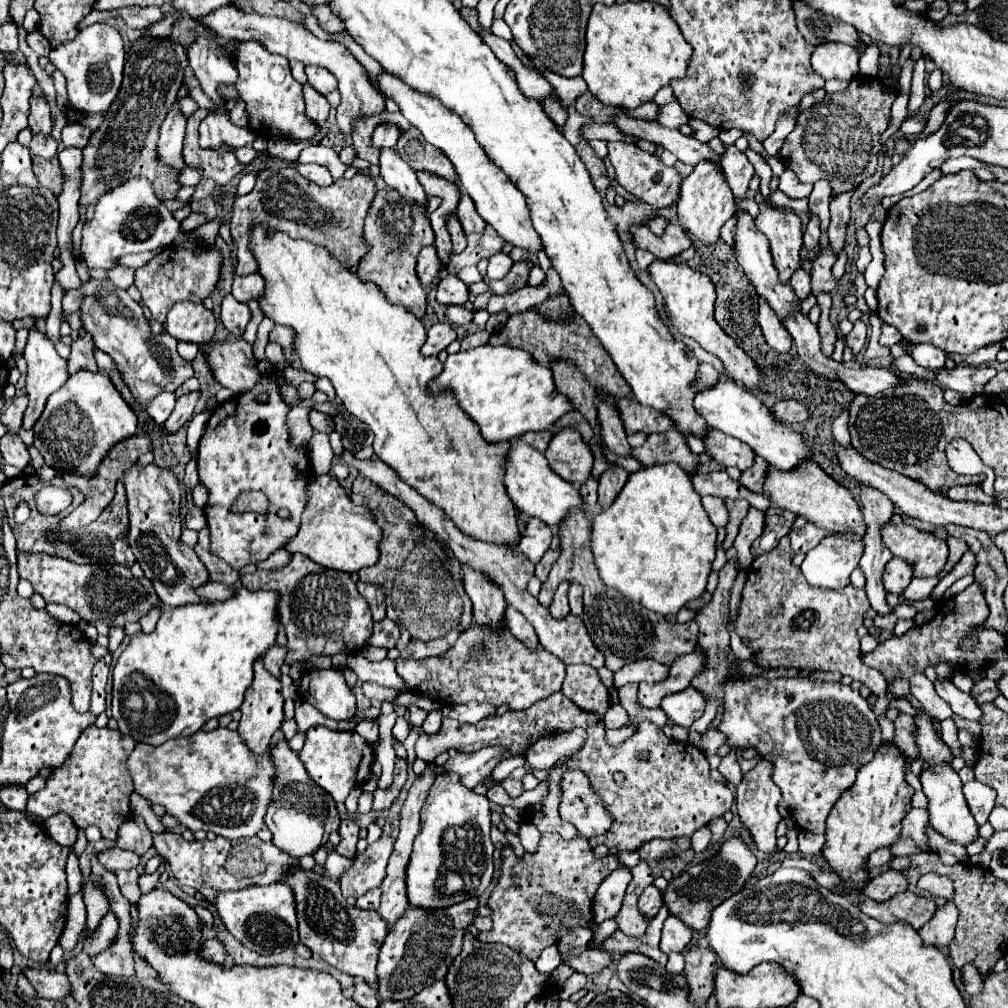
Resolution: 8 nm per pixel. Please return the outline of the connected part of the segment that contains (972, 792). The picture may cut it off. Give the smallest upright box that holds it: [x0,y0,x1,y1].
[964,780,996,826]

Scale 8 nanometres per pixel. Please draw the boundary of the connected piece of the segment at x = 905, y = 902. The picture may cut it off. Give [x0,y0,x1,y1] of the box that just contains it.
[860,892,936,930]

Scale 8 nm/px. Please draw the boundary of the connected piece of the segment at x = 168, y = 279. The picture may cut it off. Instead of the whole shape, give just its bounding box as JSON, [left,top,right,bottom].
[134,232,224,322]

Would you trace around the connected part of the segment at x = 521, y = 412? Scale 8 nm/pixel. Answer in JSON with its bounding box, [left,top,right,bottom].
[430,346,572,442]

